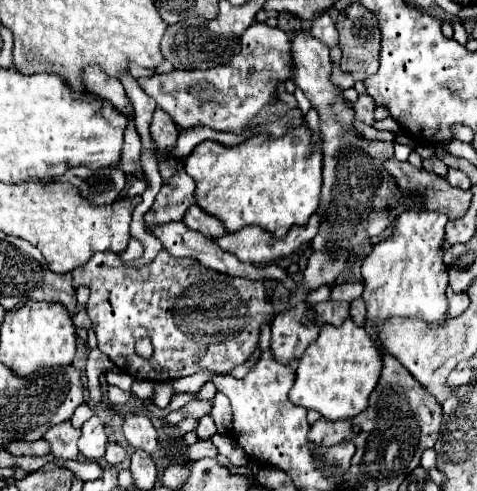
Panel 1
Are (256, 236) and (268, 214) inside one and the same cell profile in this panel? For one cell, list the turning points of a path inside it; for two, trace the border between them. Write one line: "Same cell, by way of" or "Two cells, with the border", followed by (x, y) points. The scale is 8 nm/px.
Two cells, with the border (230, 232), (235, 233), (235, 231), (240, 231), (248, 226), (259, 226), (273, 232), (273, 235), (285, 236), (291, 227), (306, 225), (316, 212)

